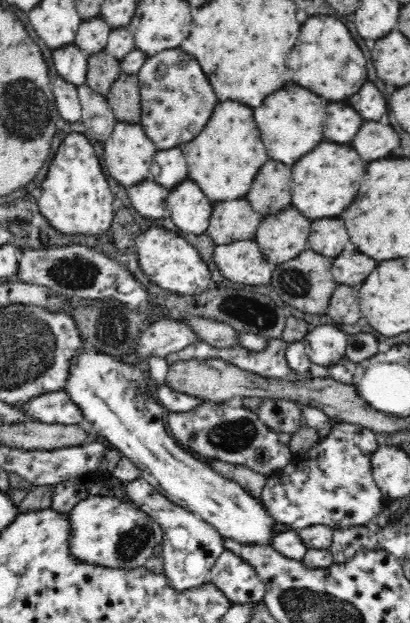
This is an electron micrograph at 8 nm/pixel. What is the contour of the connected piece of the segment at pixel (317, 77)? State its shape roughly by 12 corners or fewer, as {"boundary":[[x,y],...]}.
{"boundary":[[334,16],[302,24],[294,82],[346,100],[368,78],[364,52]]}

